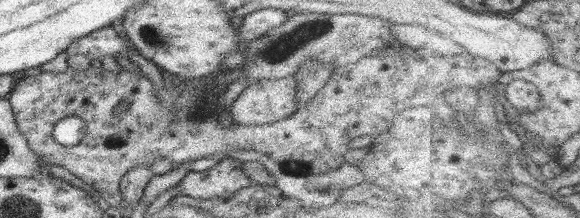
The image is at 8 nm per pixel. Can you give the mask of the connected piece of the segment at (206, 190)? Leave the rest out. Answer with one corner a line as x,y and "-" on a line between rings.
224,157
212,168
202,172
189,171
176,185
181,195
197,199
227,199
233,192
250,186
250,180
238,169
240,162

